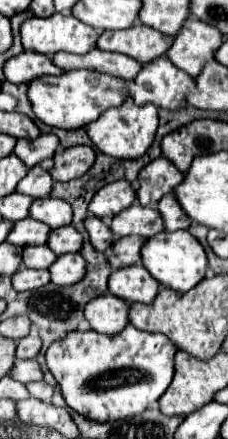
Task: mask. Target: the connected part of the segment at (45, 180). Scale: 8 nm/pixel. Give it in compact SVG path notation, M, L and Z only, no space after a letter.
M39 165L33 167L33 169L29 169L29 173L27 173L27 177L23 179L23 183L19 183L19 187L17 187L19 193L29 195L29 197L33 197L33 199L43 199L43 197L47 197L47 195L51 193L51 189L53 189L53 179L51 179L51 175L49 175L45 169L41 169Z

